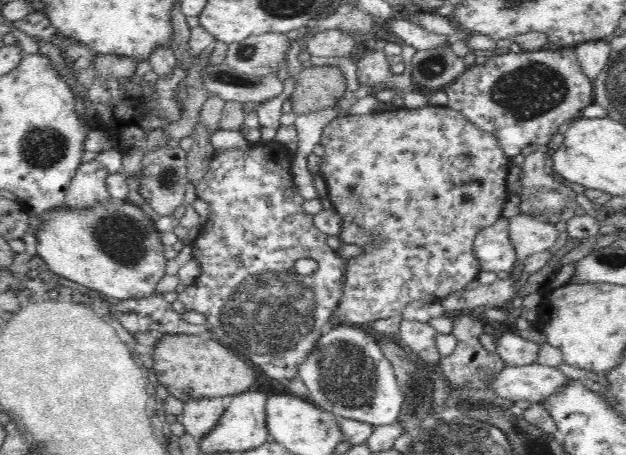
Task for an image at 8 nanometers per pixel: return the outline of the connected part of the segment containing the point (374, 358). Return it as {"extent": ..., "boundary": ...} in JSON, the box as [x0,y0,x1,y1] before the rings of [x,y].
{"extent":[297,324,404,427],"boundary":[[[341,324],[323,331],[312,352],[298,365],[297,377],[309,390],[308,400],[335,416],[377,427],[392,425],[401,415],[404,395],[394,367],[384,356],[378,338],[361,328]]]}

